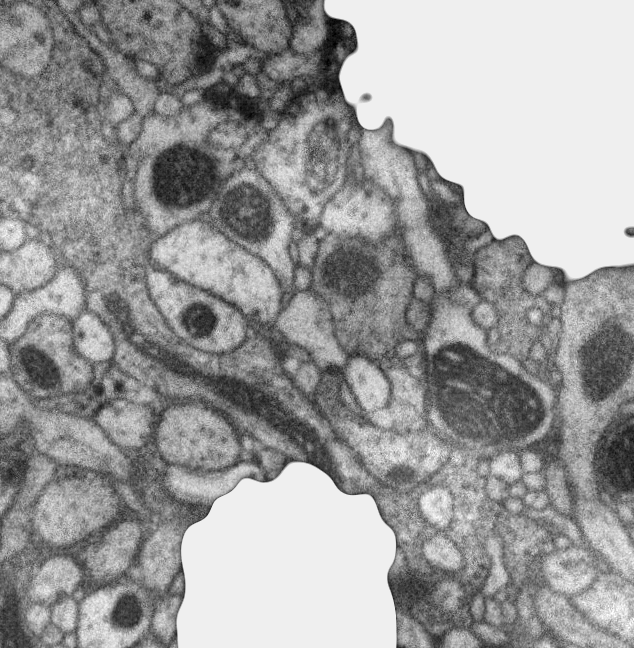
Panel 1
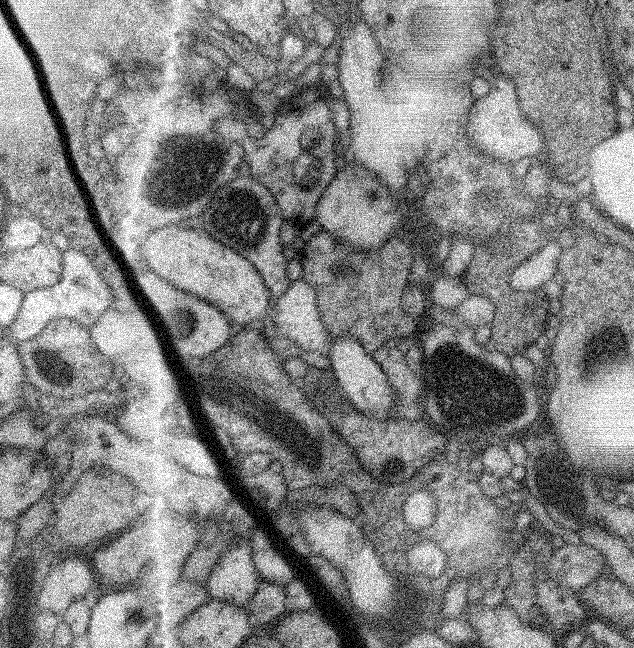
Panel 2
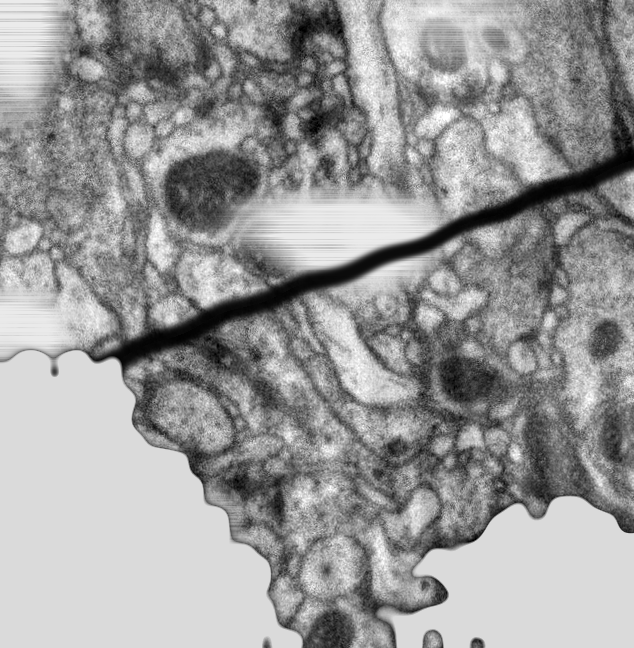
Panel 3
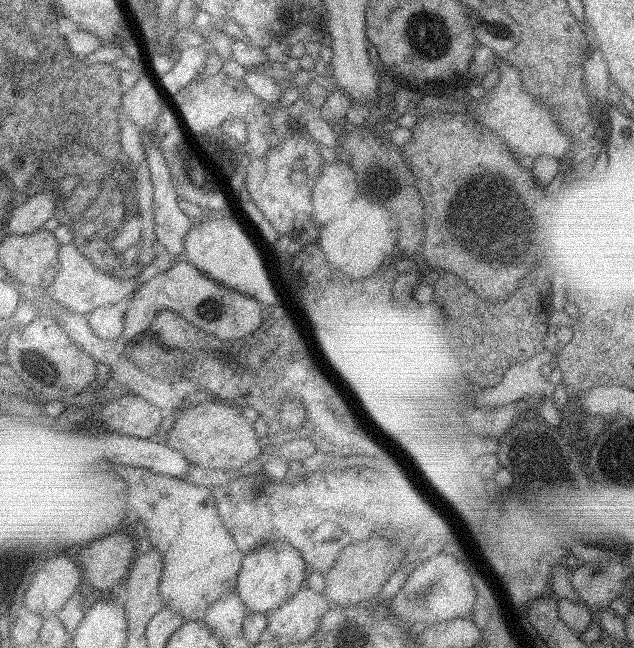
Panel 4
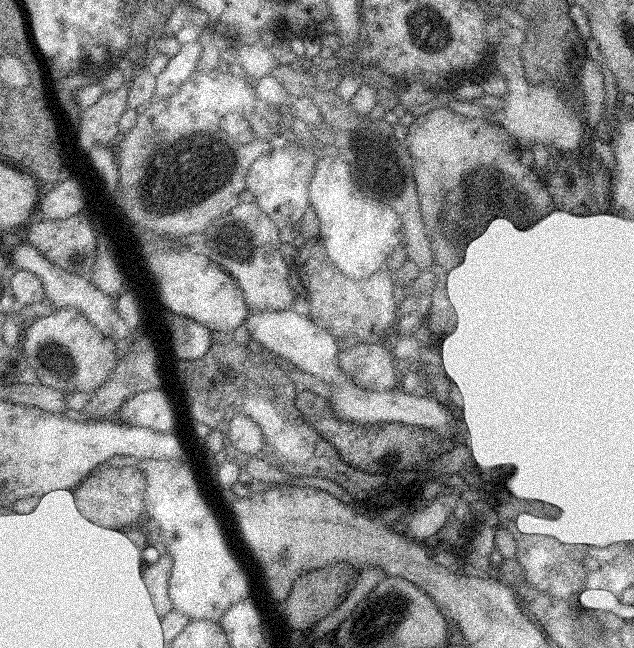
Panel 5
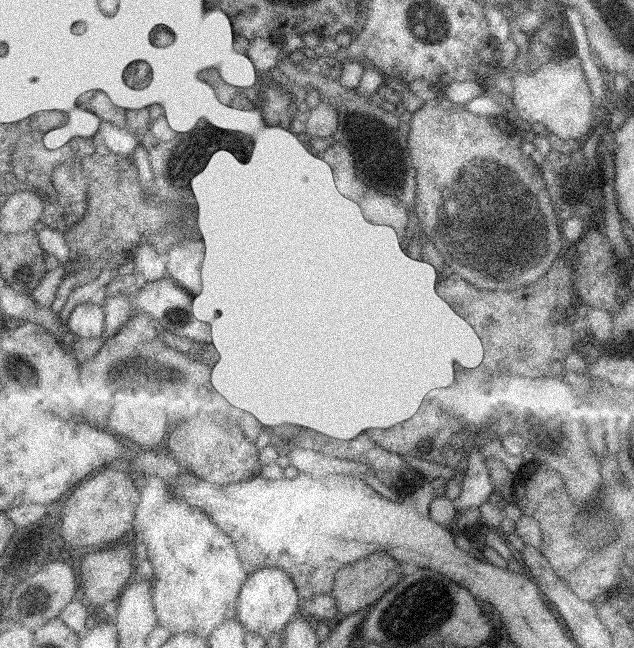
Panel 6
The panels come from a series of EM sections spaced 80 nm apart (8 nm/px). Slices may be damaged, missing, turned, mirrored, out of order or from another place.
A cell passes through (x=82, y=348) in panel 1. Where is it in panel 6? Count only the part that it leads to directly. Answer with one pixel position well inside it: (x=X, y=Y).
(x=88, y=321)

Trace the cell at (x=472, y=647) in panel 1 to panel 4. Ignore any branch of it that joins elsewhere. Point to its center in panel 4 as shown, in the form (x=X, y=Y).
(x=456, y=636)

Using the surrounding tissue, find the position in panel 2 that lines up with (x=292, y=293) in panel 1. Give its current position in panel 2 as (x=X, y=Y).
(x=280, y=292)

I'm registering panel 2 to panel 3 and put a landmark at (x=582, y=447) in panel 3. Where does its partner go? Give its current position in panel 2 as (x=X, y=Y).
(x=581, y=463)

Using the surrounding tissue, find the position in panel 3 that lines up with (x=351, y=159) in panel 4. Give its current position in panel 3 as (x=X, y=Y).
(x=373, y=167)

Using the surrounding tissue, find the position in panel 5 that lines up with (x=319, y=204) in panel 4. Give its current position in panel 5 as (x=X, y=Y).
(x=319, y=201)

